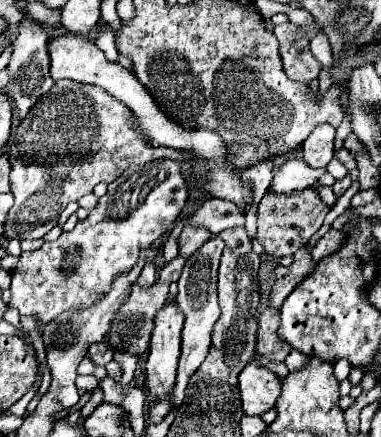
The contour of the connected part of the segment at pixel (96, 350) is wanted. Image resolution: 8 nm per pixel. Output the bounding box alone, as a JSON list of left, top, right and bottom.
[87,343,113,365]

